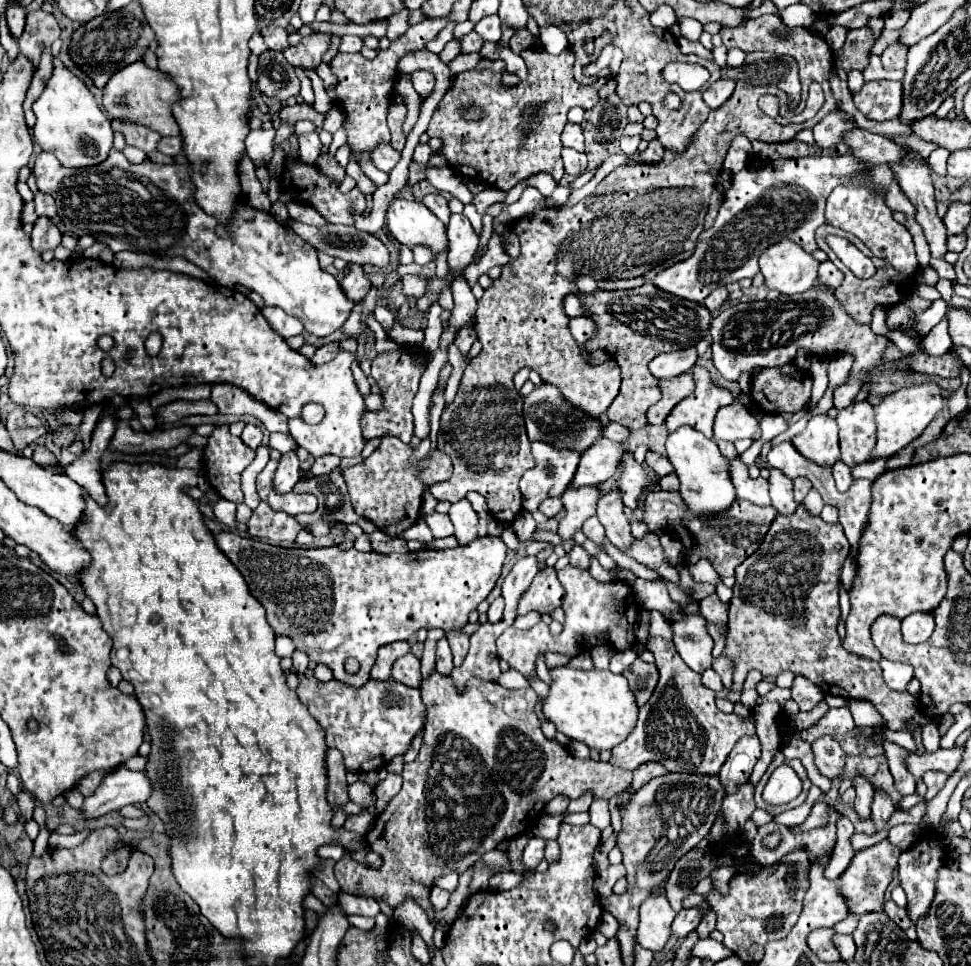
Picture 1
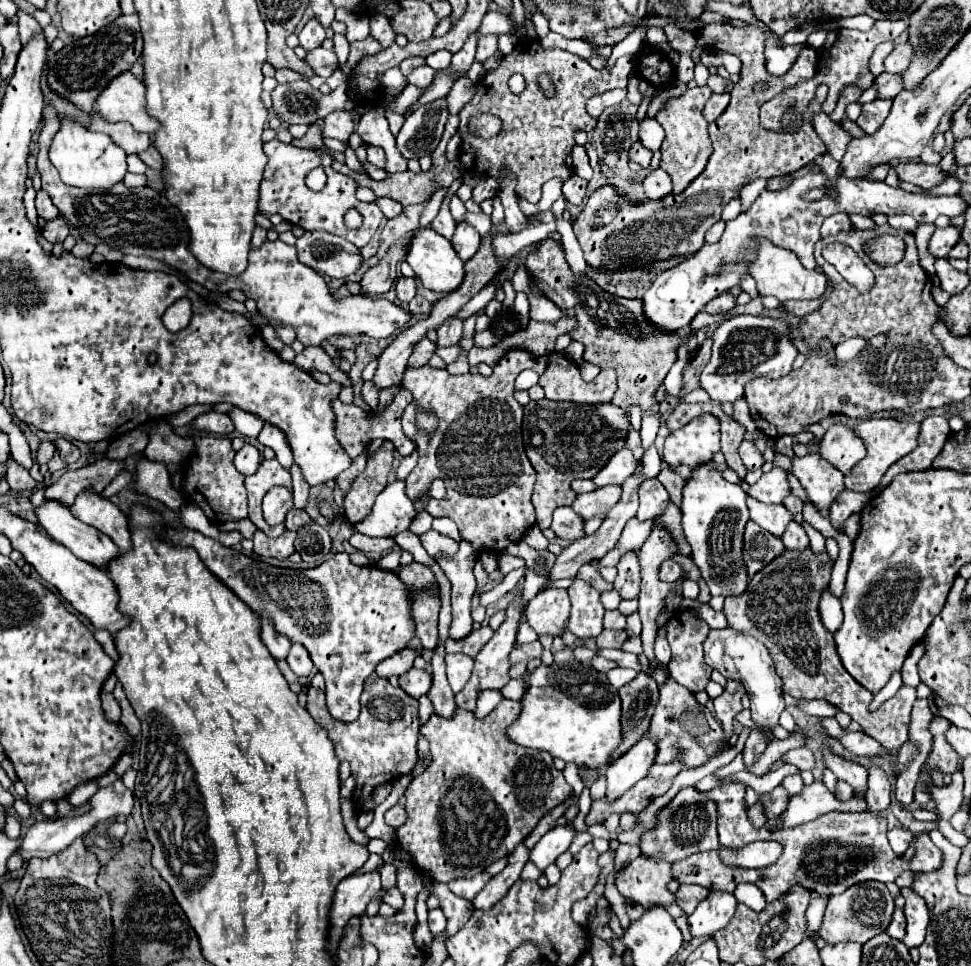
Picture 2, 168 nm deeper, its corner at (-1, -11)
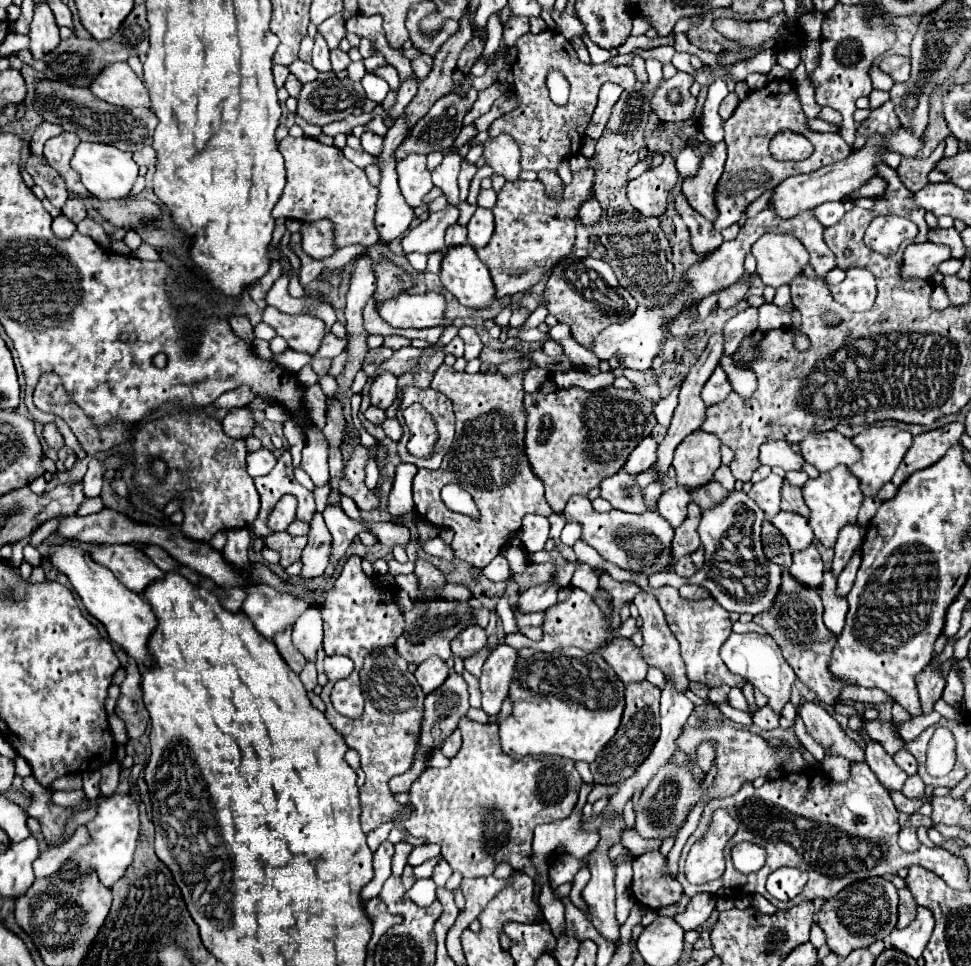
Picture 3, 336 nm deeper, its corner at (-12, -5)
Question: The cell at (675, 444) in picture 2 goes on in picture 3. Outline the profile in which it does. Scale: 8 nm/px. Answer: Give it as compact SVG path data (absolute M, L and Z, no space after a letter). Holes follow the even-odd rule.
M694 432L682 440L682 444L674 450L674 470L676 470L676 482L678 486L684 486L686 490L696 490L712 480L712 474L720 466L720 440L714 434L708 432Z

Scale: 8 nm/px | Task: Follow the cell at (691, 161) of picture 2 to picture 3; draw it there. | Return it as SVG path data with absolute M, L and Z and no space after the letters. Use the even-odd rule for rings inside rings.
M724 142L714 144L714 152L710 156L704 156L696 178L682 182L682 194L686 196L688 204L698 214L702 214L708 222L714 222L716 214L718 214L714 190L716 190L716 184L724 172L724 162L726 162Z

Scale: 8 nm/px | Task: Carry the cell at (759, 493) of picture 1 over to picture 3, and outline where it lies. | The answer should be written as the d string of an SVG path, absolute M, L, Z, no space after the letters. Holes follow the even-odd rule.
M778 512L772 518L772 524L786 536L792 554L806 550L810 544L814 544L812 530L808 528L808 520L804 516L788 514L788 512Z

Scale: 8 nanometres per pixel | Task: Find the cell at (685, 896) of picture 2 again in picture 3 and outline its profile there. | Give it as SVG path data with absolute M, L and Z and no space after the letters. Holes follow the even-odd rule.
M696 894L690 898L690 904L686 908L686 912L676 914L674 920L680 924L680 928L684 928L684 932L694 930L696 926L700 926L702 922L706 922L712 914L716 906L716 898L708 896L708 894Z

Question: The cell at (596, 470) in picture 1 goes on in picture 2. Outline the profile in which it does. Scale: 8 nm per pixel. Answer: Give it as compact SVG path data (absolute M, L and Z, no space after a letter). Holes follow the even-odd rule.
M623 448L611 456L611 460L597 472L593 482L595 486L623 484L635 472L635 468L637 468L637 460L633 458L633 454L627 448Z

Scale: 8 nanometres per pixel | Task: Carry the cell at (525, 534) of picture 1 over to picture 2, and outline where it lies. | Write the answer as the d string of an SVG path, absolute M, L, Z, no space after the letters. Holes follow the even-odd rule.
M501 554L501 556L497 556L497 560L499 560L499 570L503 572L503 574L507 574L507 572L511 572L511 570L515 570L515 568L521 568L521 566L525 566L525 562L519 558L519 556L511 556L511 554Z

